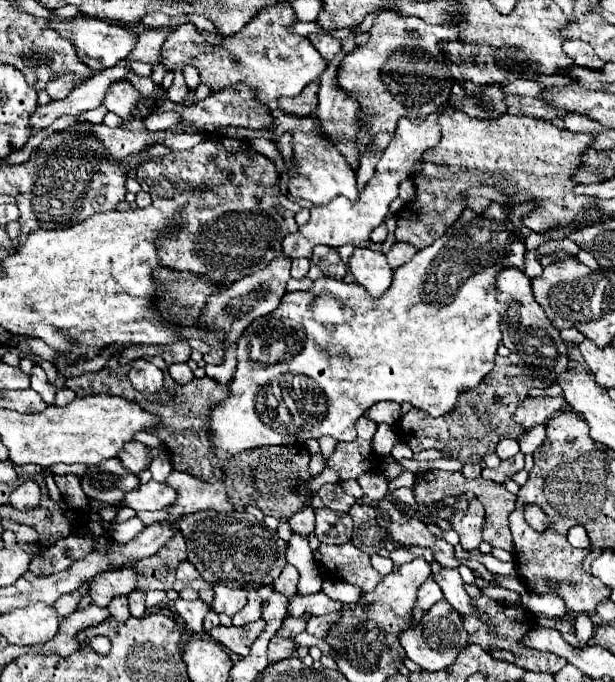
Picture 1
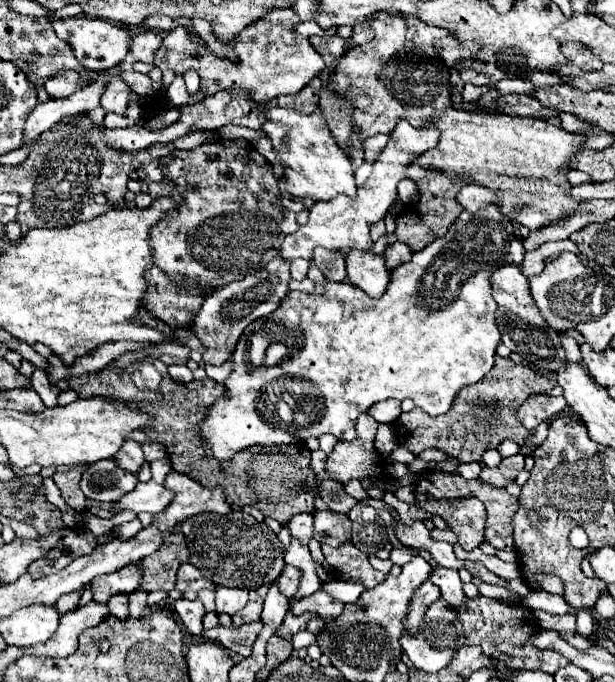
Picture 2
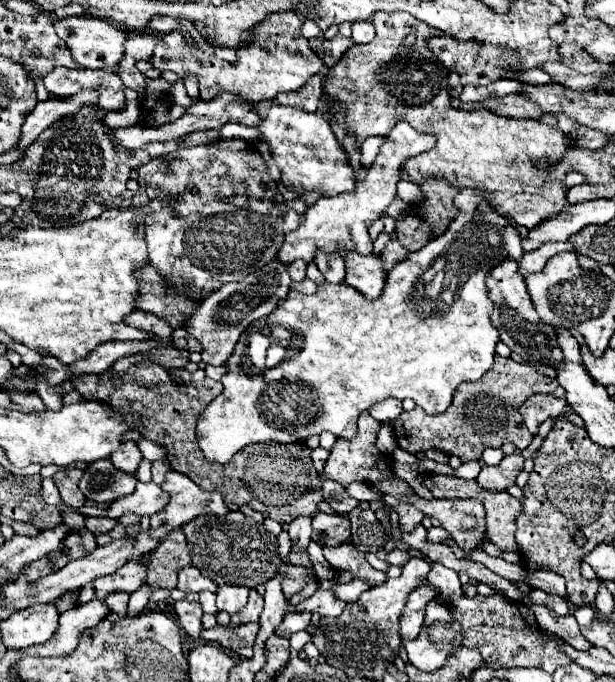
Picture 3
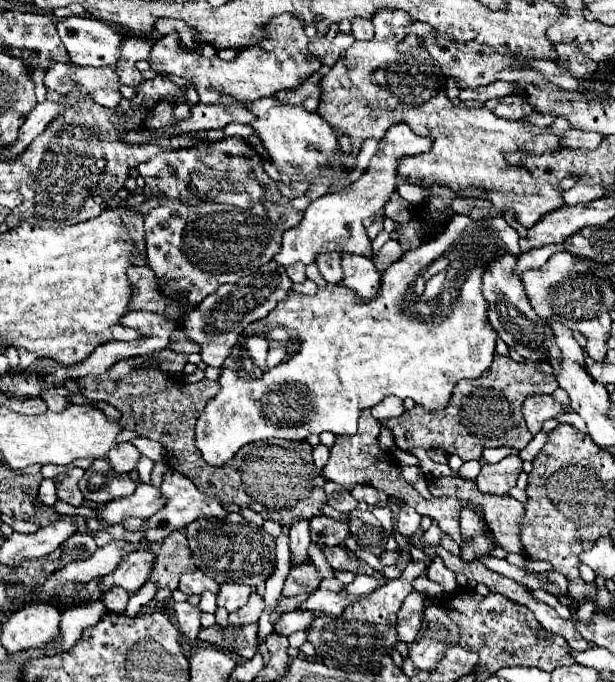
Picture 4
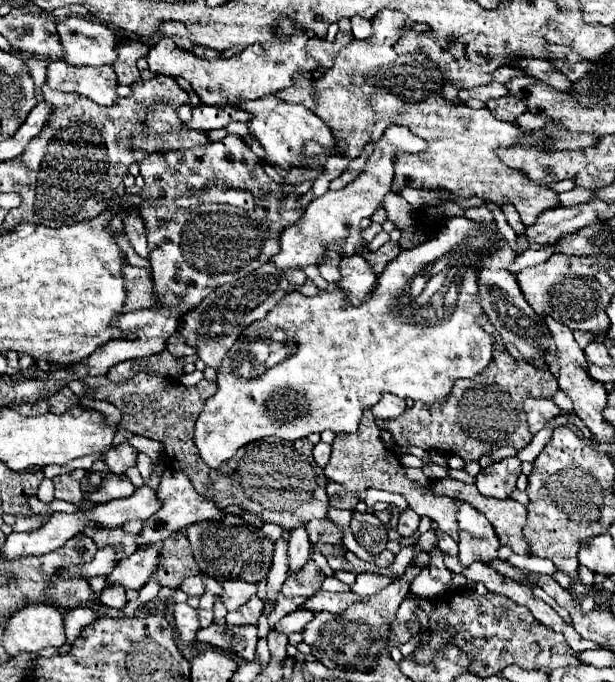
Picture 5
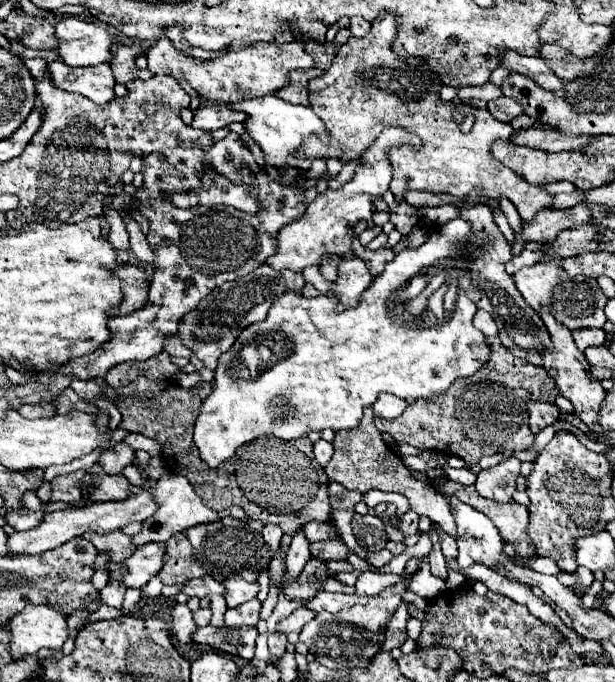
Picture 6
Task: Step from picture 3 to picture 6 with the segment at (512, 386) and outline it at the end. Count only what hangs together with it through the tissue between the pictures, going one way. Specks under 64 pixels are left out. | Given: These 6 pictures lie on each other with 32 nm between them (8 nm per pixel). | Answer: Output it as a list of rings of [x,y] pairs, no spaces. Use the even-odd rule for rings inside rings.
[[[490,338],[490,348],[492,356],[476,376],[456,380],[452,388],[444,396],[436,396],[436,400],[416,400],[394,420],[376,418],[376,428],[388,432],[398,444],[460,456],[468,462],[466,466],[478,464],[482,456],[492,456],[504,446],[516,452],[530,448],[534,434],[528,428],[526,400],[548,398],[548,402],[554,402],[558,388],[544,368],[512,356],[512,352],[500,344],[500,338]]]

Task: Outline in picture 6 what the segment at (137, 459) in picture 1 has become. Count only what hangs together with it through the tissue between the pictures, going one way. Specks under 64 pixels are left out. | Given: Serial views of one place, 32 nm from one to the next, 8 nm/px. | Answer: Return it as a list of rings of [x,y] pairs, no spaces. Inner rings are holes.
[[[120,442],[120,444],[104,450],[98,462],[104,466],[104,470],[108,474],[120,474],[126,466],[130,466],[134,462],[134,458],[136,458],[134,450],[126,442]]]

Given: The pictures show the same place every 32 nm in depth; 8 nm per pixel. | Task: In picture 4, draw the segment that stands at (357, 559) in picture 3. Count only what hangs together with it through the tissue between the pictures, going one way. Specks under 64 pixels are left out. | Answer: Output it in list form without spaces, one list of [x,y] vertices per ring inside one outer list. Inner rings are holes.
[[[334,546],[326,550],[326,560],[334,570],[348,570],[352,574],[366,574],[366,576],[376,576],[378,580],[384,578],[382,572],[372,570],[364,560],[360,560],[350,548],[346,546]]]

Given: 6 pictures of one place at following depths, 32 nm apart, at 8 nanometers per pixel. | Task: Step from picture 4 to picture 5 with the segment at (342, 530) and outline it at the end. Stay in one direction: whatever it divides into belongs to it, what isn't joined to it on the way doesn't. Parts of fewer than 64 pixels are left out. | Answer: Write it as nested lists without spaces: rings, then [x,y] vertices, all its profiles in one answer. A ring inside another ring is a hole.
[[[322,518],[322,520],[310,520],[308,522],[308,534],[312,544],[316,542],[326,542],[326,544],[340,544],[344,530],[336,522]]]

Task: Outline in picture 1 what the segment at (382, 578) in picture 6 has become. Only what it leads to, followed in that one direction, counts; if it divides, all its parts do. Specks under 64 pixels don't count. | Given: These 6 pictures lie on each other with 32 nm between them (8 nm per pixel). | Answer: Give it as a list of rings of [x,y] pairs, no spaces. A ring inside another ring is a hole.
[[[324,580],[322,582],[322,592],[332,598],[338,600],[342,604],[352,604],[360,598],[360,592],[356,590],[356,586],[352,584],[344,584],[344,582],[336,582],[336,580]]]

